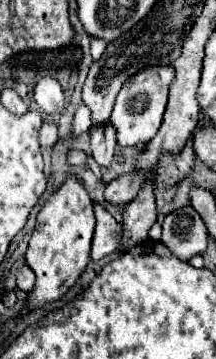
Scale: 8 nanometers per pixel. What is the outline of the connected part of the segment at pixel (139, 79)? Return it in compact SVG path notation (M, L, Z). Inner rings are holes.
M155 65L149 69L141 69L141 73L135 73L129 81L125 81L123 89L117 95L111 121L117 129L117 143L123 147L133 147L139 141L151 141L155 133L161 127L163 113L167 107L167 95L169 85L175 77L175 69L171 65Z

